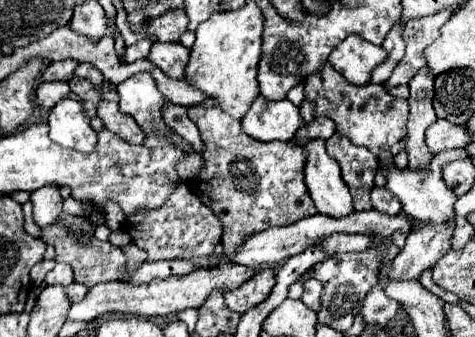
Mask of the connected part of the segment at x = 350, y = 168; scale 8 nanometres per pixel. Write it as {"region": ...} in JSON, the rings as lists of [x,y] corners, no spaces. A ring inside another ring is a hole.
{"region":[[[342,135],[326,139],[326,153],[340,165],[342,179],[350,187],[356,211],[370,211],[370,191],[374,187],[378,159],[366,151],[366,147],[354,147]]]}

